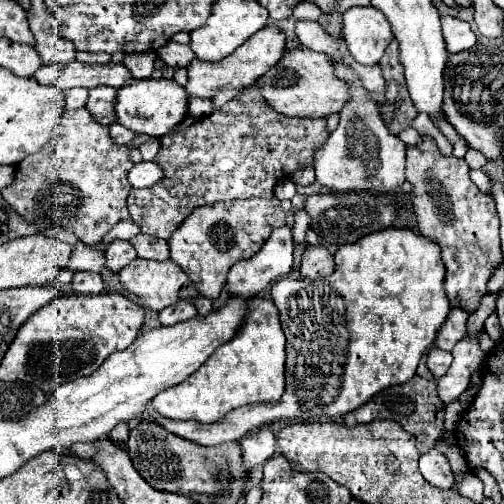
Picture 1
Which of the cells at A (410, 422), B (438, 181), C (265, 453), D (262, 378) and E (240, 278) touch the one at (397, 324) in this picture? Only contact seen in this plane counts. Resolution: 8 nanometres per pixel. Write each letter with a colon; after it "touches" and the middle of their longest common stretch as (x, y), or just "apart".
A: touches (377, 393)
B: touches (444, 266)
C: touches (255, 431)
D: touches (251, 403)
E: touches (276, 280)

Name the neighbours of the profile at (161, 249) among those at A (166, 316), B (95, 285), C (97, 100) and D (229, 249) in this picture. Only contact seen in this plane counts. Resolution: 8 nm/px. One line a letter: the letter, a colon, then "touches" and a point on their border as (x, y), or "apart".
A: apart
B: apart
C: apart
D: touches (168, 249)

